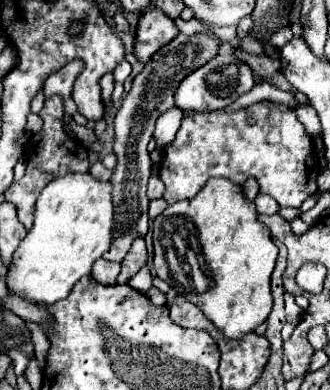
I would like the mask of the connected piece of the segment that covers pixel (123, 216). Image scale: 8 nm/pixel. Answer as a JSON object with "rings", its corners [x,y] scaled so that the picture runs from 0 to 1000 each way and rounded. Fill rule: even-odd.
{"rings":[[[539,87],[515,113],[485,123],[461,154],[436,169],[436,179],[406,200],[400,231],[376,246],[376,262],[364,282],[352,287],[352,364],[345,364],[345,395],[358,405],[358,421],[345,431],[345,451],[333,456],[345,477],[345,518],[352,518],[352,610],[339,615],[333,641],[315,651],[321,667],[370,672],[382,646],[394,641],[394,626],[412,605],[436,605],[448,590],[448,503],[442,503],[442,472],[455,456],[455,400],[448,400],[448,364],[461,354],[473,308],[527,277],[527,241],[545,221],[545,210],[618,169],[642,144],[655,144],[661,103],[636,103],[618,92],[570,97],[558,87]]]}

